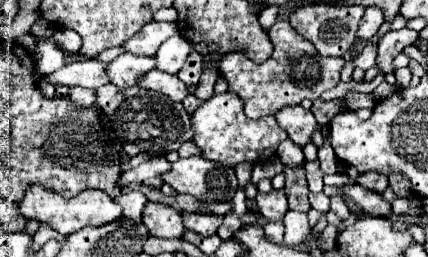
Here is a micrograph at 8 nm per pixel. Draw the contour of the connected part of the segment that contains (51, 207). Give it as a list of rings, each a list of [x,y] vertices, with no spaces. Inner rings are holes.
[[[30,186],[24,194],[24,200],[20,202],[20,214],[24,218],[36,218],[54,228],[60,234],[72,234],[84,226],[104,226],[118,218],[122,218],[122,208],[118,202],[108,198],[104,192],[82,192],[80,196],[72,200],[64,200],[62,196],[56,196],[54,192],[48,192],[46,188]]]

